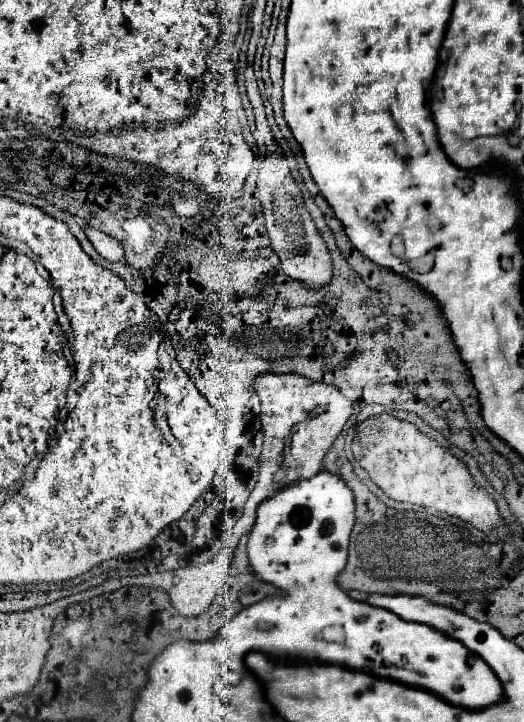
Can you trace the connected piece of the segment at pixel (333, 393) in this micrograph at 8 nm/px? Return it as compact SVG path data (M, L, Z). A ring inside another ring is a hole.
M260 373L254 379L254 391L262 403L264 449L258 459L260 475L252 495L246 501L242 517L252 517L260 501L272 497L278 489L298 479L310 479L322 469L322 461L344 423L352 415L352 403L338 393L336 387L310 381L296 373L276 375Z

